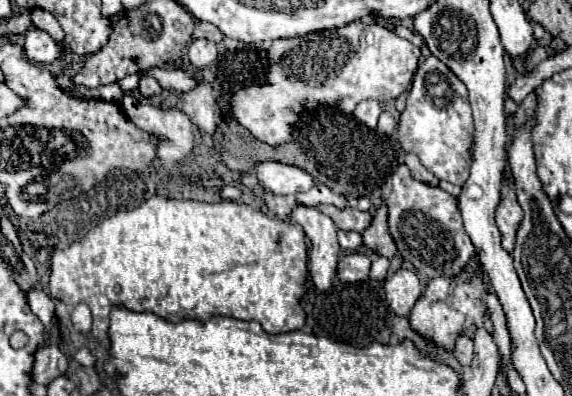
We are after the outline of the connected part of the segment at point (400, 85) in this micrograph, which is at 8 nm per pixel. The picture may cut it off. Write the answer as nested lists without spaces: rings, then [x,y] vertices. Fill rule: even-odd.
[[[357,21],[307,37],[277,39],[271,43],[267,57],[269,71],[261,83],[241,87],[235,95],[221,97],[221,87],[213,81],[213,91],[221,109],[233,111],[237,121],[251,131],[253,137],[269,145],[281,145],[293,139],[293,125],[305,109],[337,105],[341,111],[351,113],[363,99],[397,99],[411,87],[421,49],[377,23]]]

